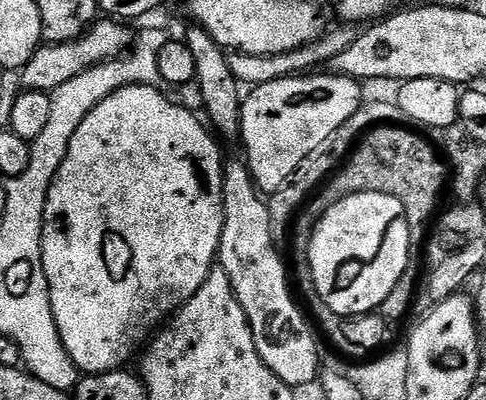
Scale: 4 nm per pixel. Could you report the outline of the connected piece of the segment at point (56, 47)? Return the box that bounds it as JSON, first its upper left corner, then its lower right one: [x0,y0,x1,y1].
[19,17,135,93]

